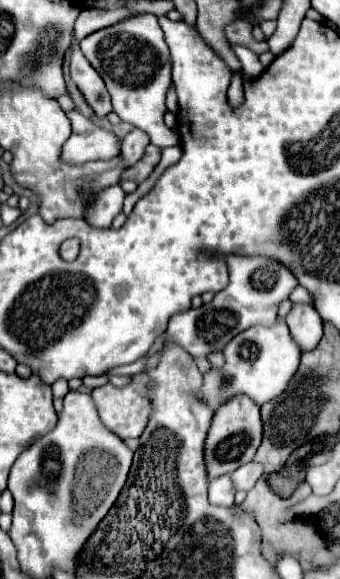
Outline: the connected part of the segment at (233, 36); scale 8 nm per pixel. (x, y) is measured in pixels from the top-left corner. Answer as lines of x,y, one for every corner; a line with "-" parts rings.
231,22
225,26
225,36
231,44
241,44
241,46
247,46
249,50
253,50
255,54
263,54
263,52
269,52
269,44
267,42
255,42
251,38
251,26
245,24
245,22

